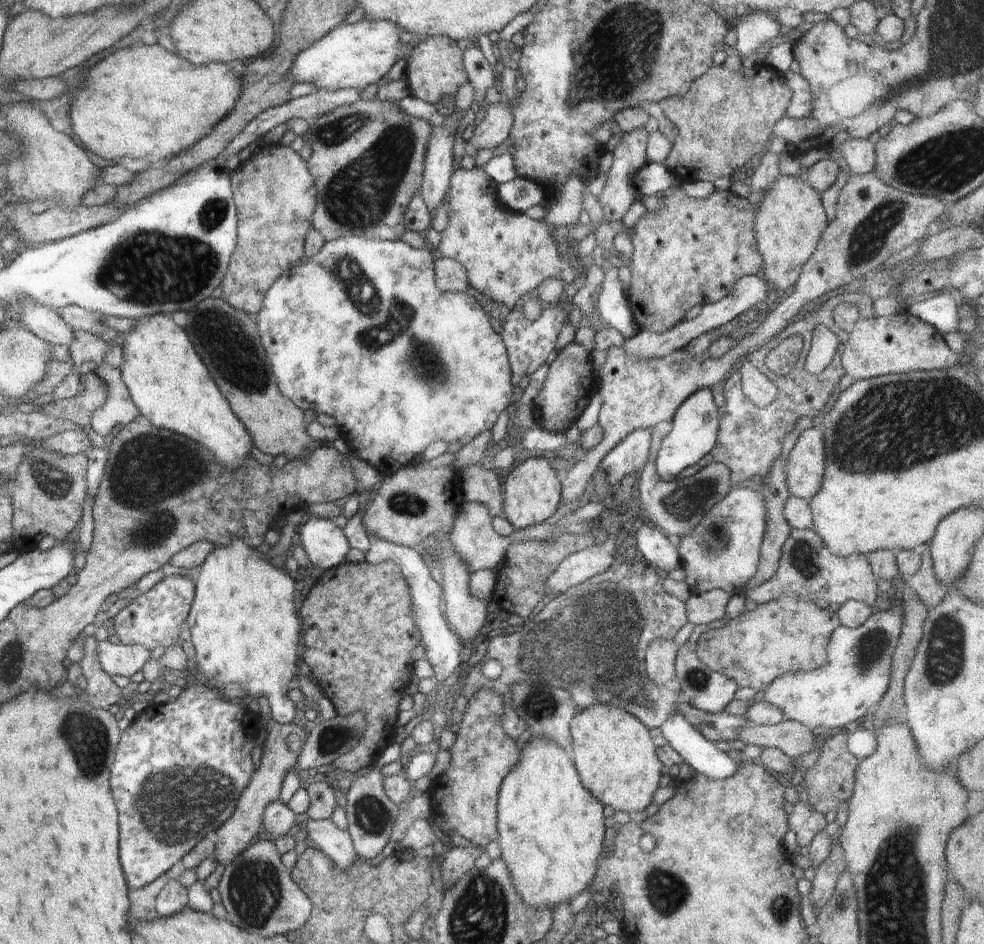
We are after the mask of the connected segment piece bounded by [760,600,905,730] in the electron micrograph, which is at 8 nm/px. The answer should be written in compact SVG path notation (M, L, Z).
M901 600L900 604L896 604L886 612L879 612L876 615L872 613L861 626L846 628L846 626L839 625L832 632L828 642L826 664L812 670L812 672L804 672L802 676L800 676L800 672L786 672L777 677L771 686L761 693L760 697L769 704L779 707L785 721L797 721L812 730L818 726L842 729L850 722L867 718L887 692L891 661L902 631L904 614L905 607Z

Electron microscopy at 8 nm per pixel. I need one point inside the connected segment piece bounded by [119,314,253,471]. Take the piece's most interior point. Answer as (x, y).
(169, 384)

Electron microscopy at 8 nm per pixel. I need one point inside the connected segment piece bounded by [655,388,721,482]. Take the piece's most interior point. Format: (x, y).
(694, 427)

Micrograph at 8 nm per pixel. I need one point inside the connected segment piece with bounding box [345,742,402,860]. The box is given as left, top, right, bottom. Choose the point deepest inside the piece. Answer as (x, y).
(371, 816)

